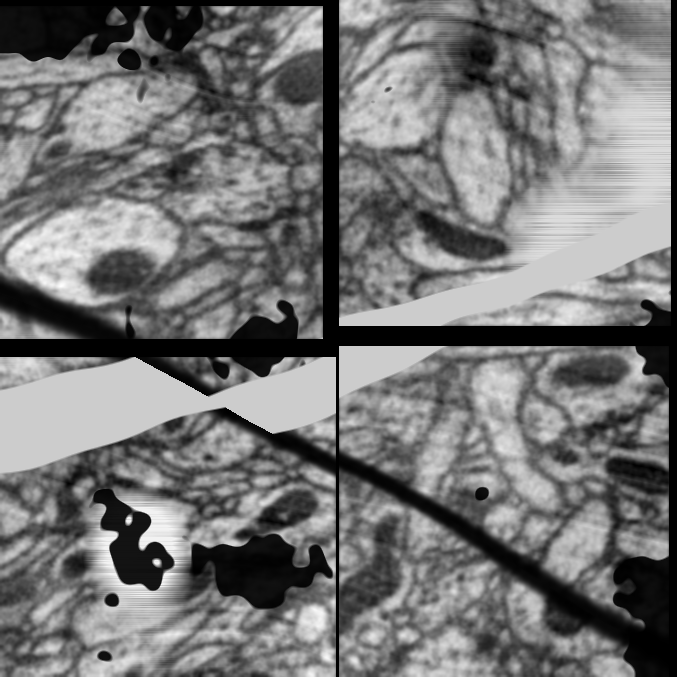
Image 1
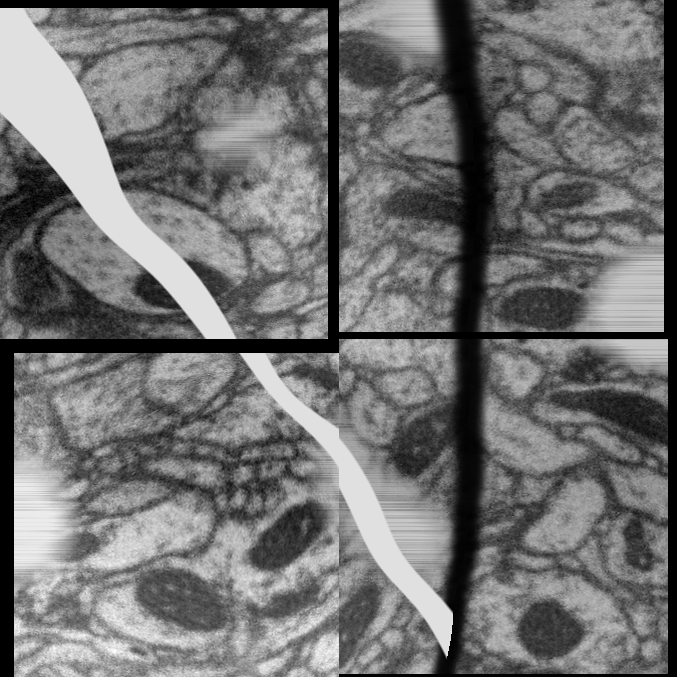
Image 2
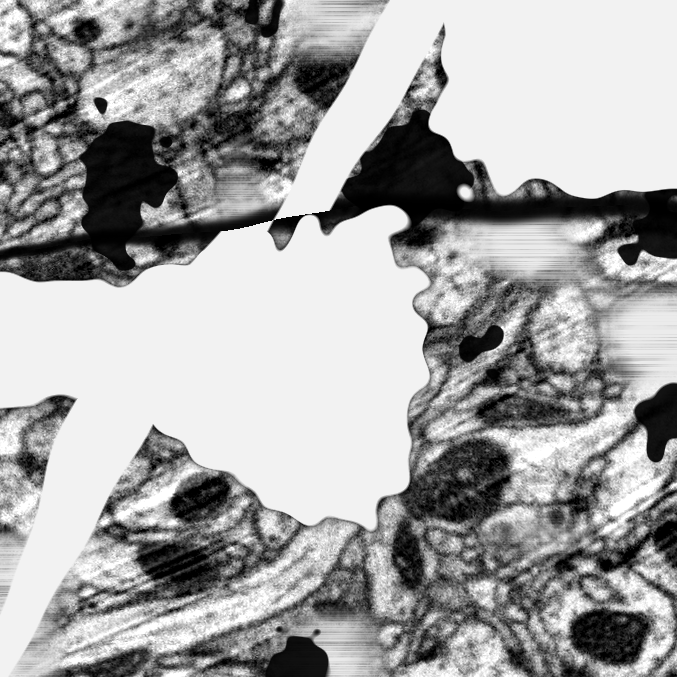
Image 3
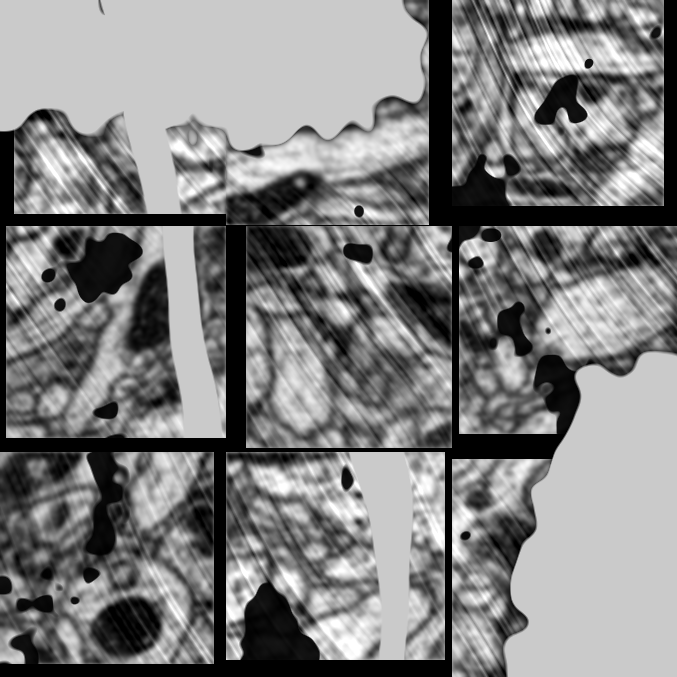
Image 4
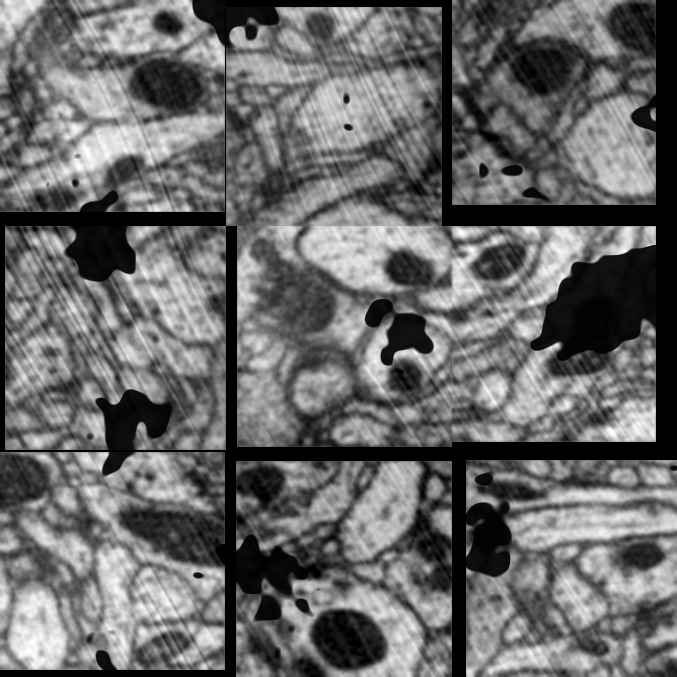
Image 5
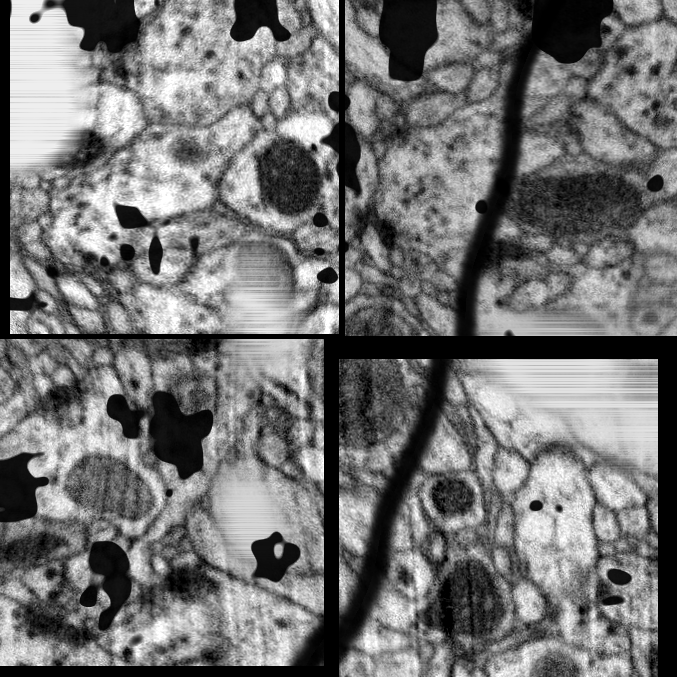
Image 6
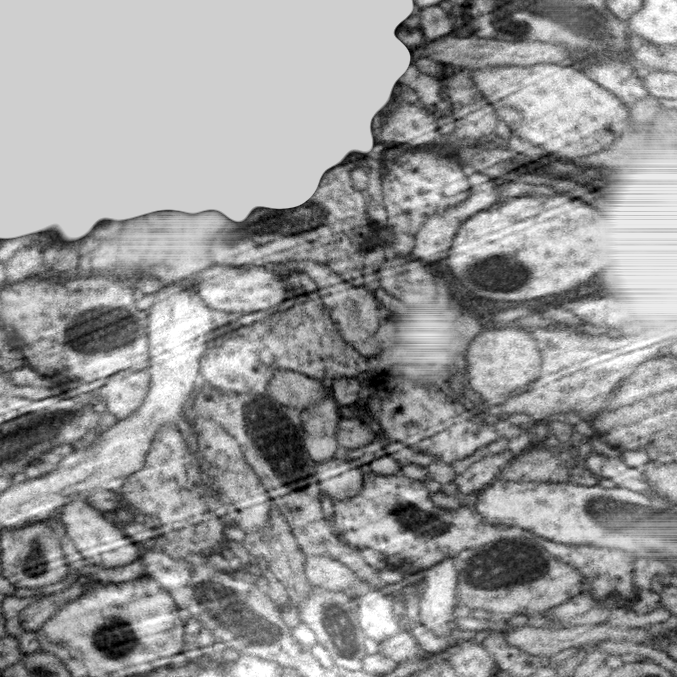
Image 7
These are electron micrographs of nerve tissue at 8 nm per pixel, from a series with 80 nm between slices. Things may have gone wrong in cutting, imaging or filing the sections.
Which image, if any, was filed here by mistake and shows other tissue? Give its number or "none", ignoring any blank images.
6

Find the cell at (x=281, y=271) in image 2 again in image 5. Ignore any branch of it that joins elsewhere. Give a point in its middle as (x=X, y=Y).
(x=52, y=244)

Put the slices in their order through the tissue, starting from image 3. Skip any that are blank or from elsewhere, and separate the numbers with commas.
3, 4, 5, 1, 2, 7

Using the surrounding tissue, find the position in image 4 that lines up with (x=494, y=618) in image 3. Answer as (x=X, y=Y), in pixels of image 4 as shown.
(x=23, y=617)

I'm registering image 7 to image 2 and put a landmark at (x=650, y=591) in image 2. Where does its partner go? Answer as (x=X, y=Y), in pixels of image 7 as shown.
(x=23, y=592)

